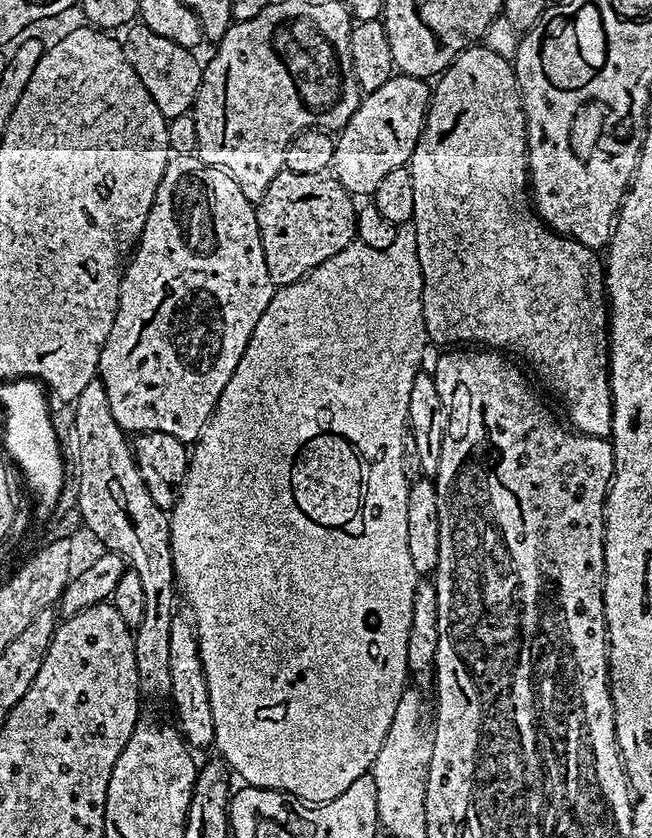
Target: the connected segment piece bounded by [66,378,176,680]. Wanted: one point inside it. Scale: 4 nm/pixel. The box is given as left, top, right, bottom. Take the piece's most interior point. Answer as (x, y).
(113, 501)

